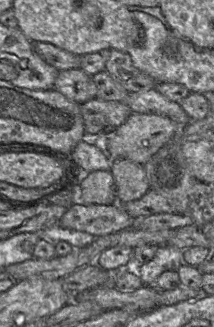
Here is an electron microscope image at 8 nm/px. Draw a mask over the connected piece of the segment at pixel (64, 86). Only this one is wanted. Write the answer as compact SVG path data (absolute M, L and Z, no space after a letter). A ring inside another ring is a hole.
M79 68L59 71L53 89L78 104L96 98L97 91L92 76Z

